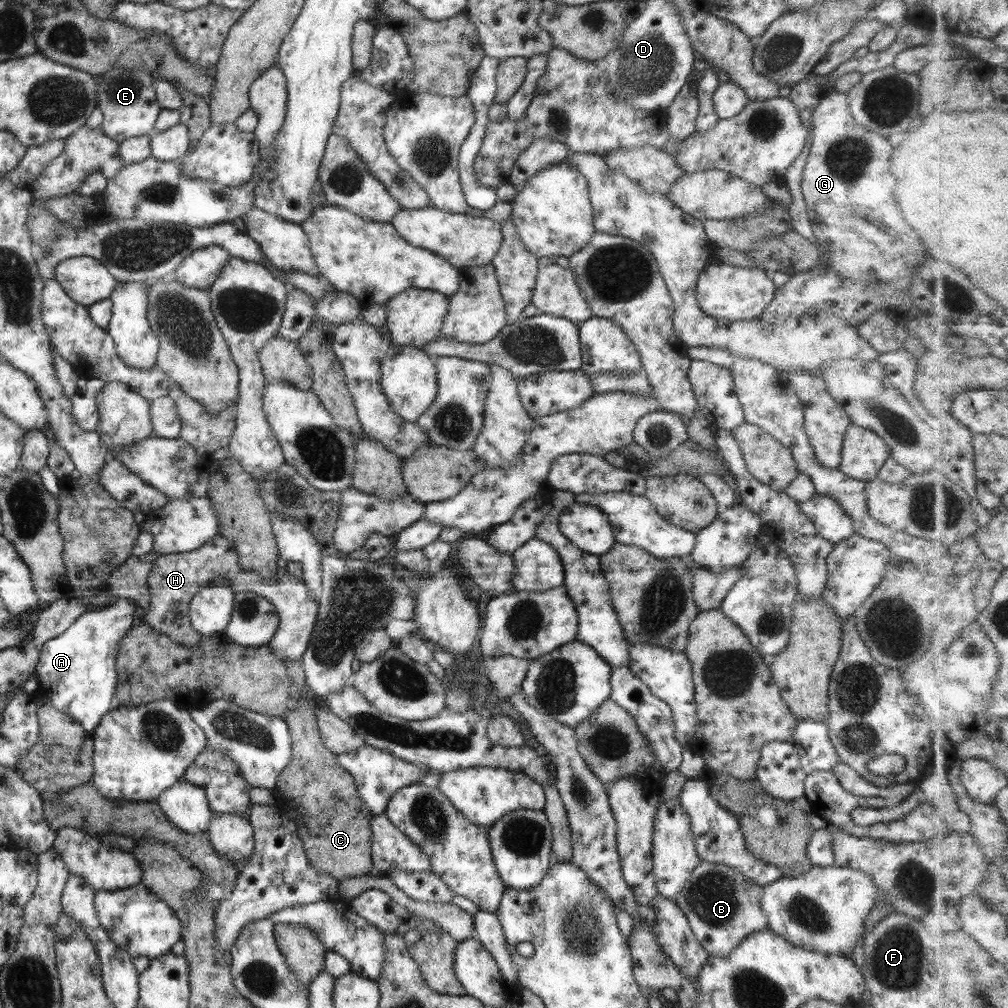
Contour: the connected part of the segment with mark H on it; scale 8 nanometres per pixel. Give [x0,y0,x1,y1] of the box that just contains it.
[144,535,239,648]

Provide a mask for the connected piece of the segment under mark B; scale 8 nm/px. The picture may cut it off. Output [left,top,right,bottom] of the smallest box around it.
[674,862,768,956]

